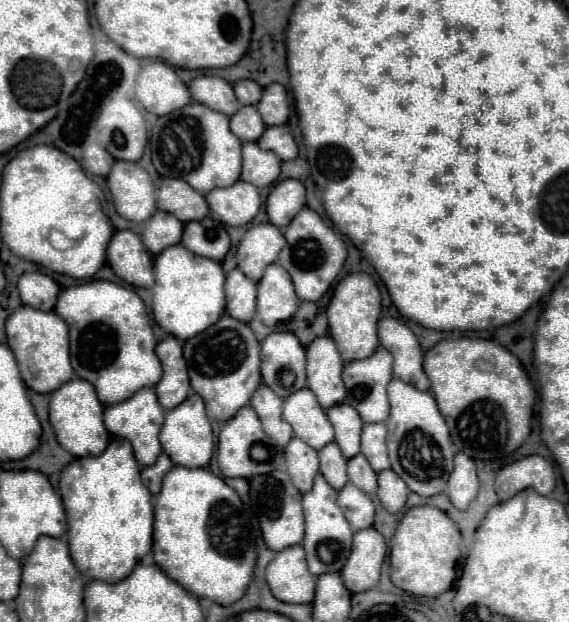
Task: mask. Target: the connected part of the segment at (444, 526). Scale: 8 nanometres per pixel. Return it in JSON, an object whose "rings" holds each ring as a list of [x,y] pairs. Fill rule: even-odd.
{"rings":[[[429,505],[409,509],[395,529],[393,547],[389,555],[391,581],[399,589],[413,595],[437,597],[445,593],[457,577],[455,569],[461,555],[459,545],[461,545],[459,529],[441,509]]]}

